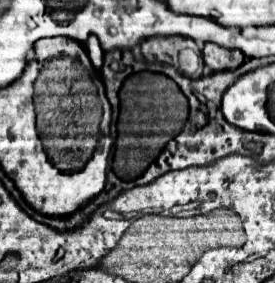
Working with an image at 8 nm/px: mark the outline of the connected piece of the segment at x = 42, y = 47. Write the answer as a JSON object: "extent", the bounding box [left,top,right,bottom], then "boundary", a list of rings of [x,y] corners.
{"extent":[34,37,88,59],"boundary":[[[46,37],[46,39],[38,39],[34,43],[34,53],[36,57],[60,57],[60,55],[68,55],[68,57],[78,57],[78,59],[88,59],[86,49],[70,39],[70,37]]]}

